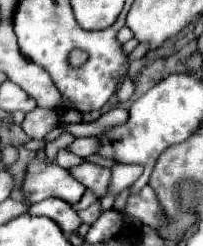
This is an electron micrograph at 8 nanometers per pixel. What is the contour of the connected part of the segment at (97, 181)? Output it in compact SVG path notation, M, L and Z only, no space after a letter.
M85 162L85 164L77 166L77 168L71 168L71 174L85 188L89 188L95 194L95 198L103 198L107 194L107 190L109 190L109 184L111 184L111 170L109 168Z

